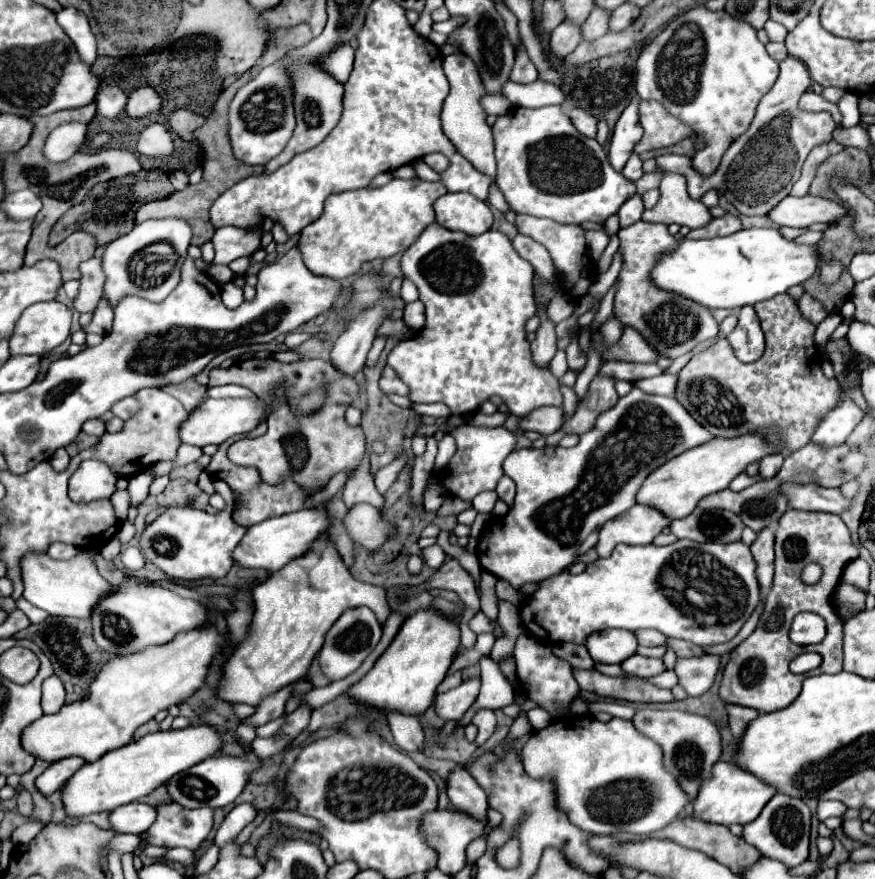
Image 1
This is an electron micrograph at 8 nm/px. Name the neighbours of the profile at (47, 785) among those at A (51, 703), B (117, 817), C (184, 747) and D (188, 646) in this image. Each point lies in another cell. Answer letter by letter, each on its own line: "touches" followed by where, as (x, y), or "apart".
A: apart
B: apart
C: touches (73, 775)
D: touches (70, 756)

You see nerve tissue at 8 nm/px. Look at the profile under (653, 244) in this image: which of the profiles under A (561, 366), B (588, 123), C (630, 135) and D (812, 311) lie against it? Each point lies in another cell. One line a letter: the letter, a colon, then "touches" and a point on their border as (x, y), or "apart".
A: apart
B: apart
C: apart
D: apart

